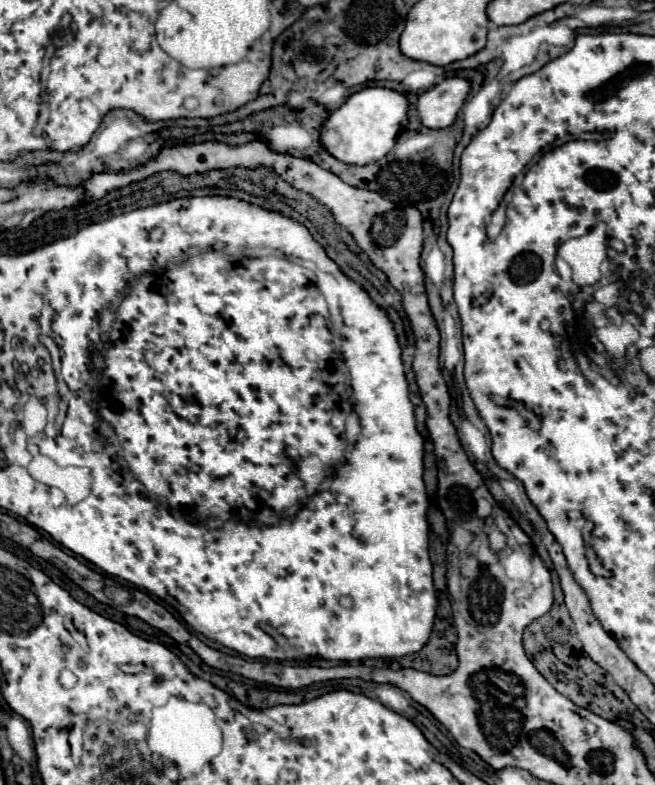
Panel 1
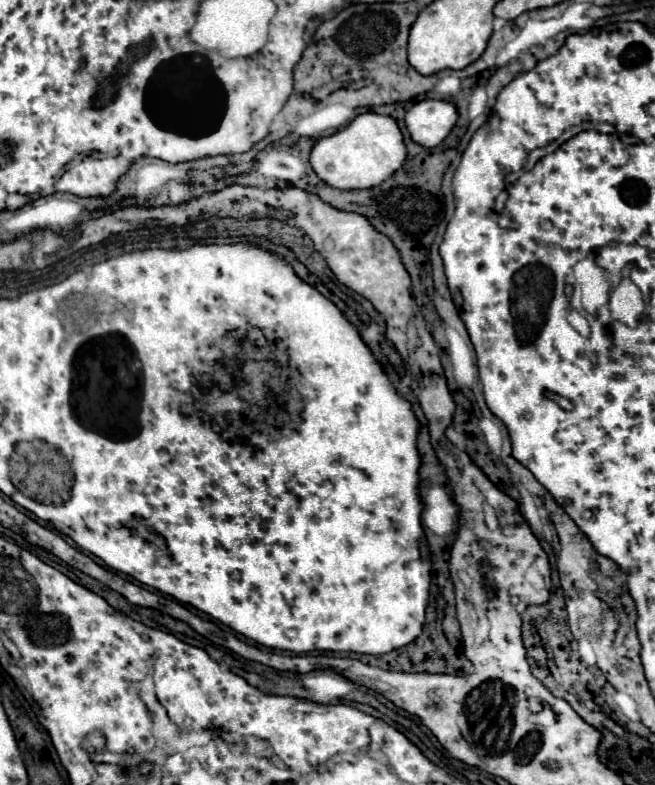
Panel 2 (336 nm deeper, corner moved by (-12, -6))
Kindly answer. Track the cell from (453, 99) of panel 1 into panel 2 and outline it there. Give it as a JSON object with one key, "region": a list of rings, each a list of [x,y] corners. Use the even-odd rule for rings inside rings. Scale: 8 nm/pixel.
{"region":[[[422,100],[406,112],[406,128],[412,140],[426,148],[436,148],[458,120],[456,106],[446,100]]]}

